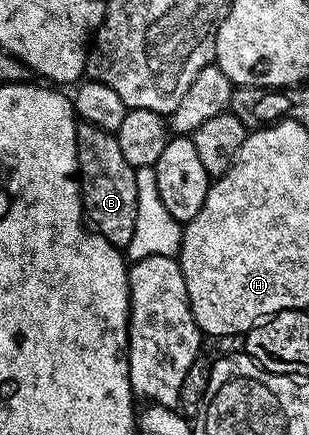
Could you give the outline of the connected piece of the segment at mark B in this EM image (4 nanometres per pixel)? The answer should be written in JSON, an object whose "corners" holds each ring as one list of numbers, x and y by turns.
{"corners":[[81,122,77,126,77,175,81,189,81,206,88,227,104,238,114,248,128,249,131,234,135,234,135,218,137,217,137,173,127,164,123,153,119,150,116,135,107,130,99,130,99,126]]}

